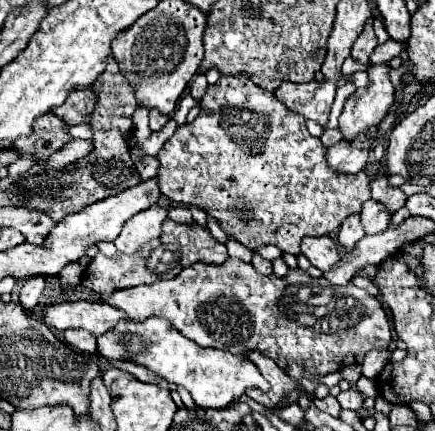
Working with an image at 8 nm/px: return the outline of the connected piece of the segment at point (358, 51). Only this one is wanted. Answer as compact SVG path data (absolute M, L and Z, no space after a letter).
M369 17L365 22L364 29L357 37L357 41L351 47L351 59L357 63L369 63L369 55L377 47L377 39L373 31L374 18Z

